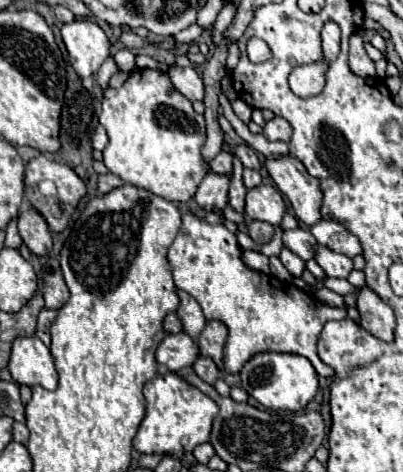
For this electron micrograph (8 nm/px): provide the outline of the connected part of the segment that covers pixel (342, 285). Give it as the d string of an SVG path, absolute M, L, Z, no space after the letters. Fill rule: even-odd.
M326 278L326 282L324 282L324 286L326 288L330 288L330 290L334 290L334 292L338 292L338 294L342 294L342 296L346 296L346 294L358 294L360 292L360 288L356 288L356 286L352 286L348 280L334 280L334 278Z

